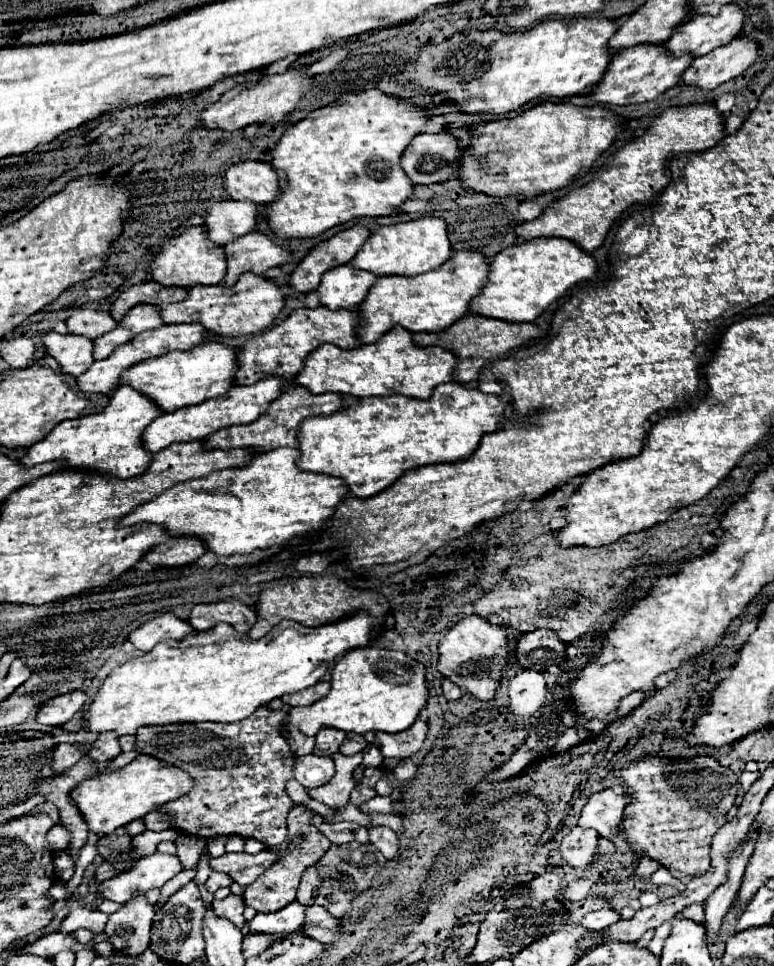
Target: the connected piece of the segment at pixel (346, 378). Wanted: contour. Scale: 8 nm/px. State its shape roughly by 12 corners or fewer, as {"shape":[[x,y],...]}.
{"shape":[[402,326],[374,344],[322,344],[296,382],[312,394],[404,394],[450,382],[454,352]]}

